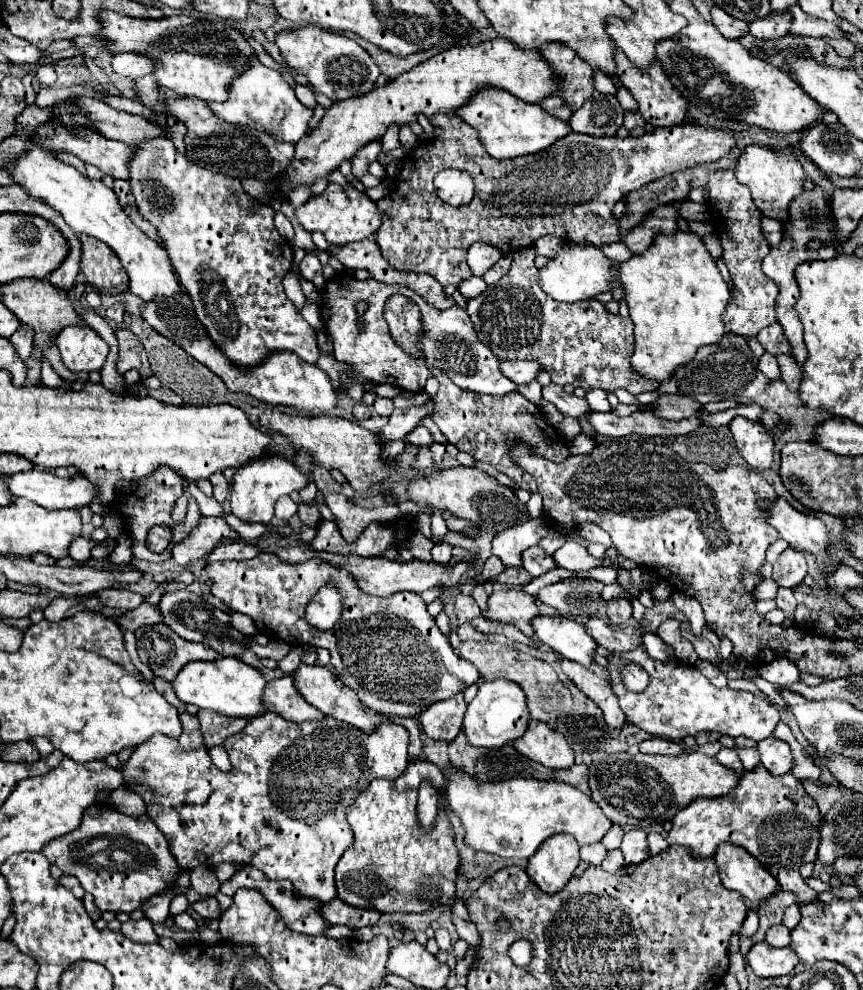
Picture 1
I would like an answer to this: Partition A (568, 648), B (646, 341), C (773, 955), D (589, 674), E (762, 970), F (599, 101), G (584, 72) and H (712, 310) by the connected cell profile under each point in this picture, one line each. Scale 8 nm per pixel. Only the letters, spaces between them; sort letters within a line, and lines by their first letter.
A
B H
C E
D
F
G

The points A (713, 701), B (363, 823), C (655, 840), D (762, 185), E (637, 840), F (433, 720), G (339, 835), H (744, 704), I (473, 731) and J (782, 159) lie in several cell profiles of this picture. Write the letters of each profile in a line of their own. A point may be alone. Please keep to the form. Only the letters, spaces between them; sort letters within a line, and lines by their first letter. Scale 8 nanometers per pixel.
A H
B
C
D J
E
F
G
I

